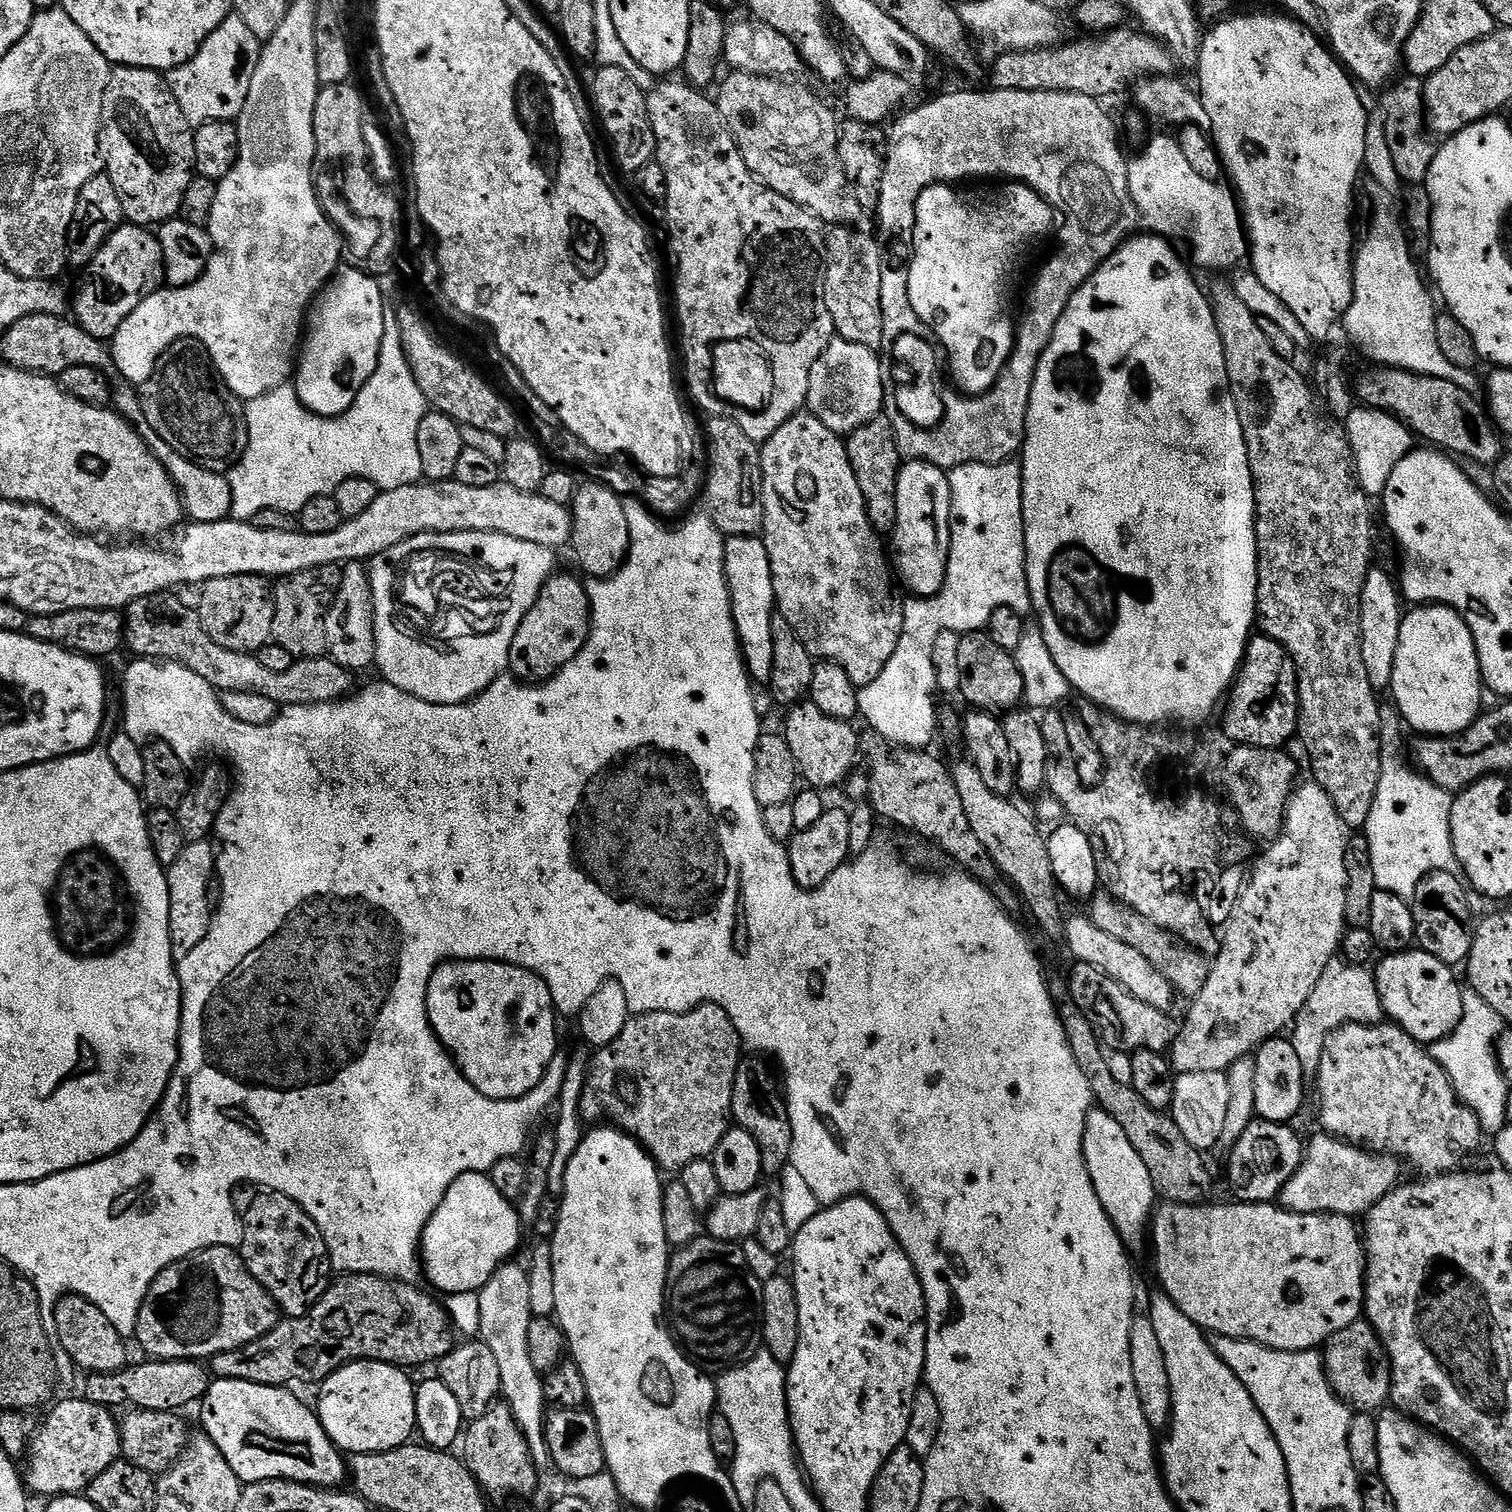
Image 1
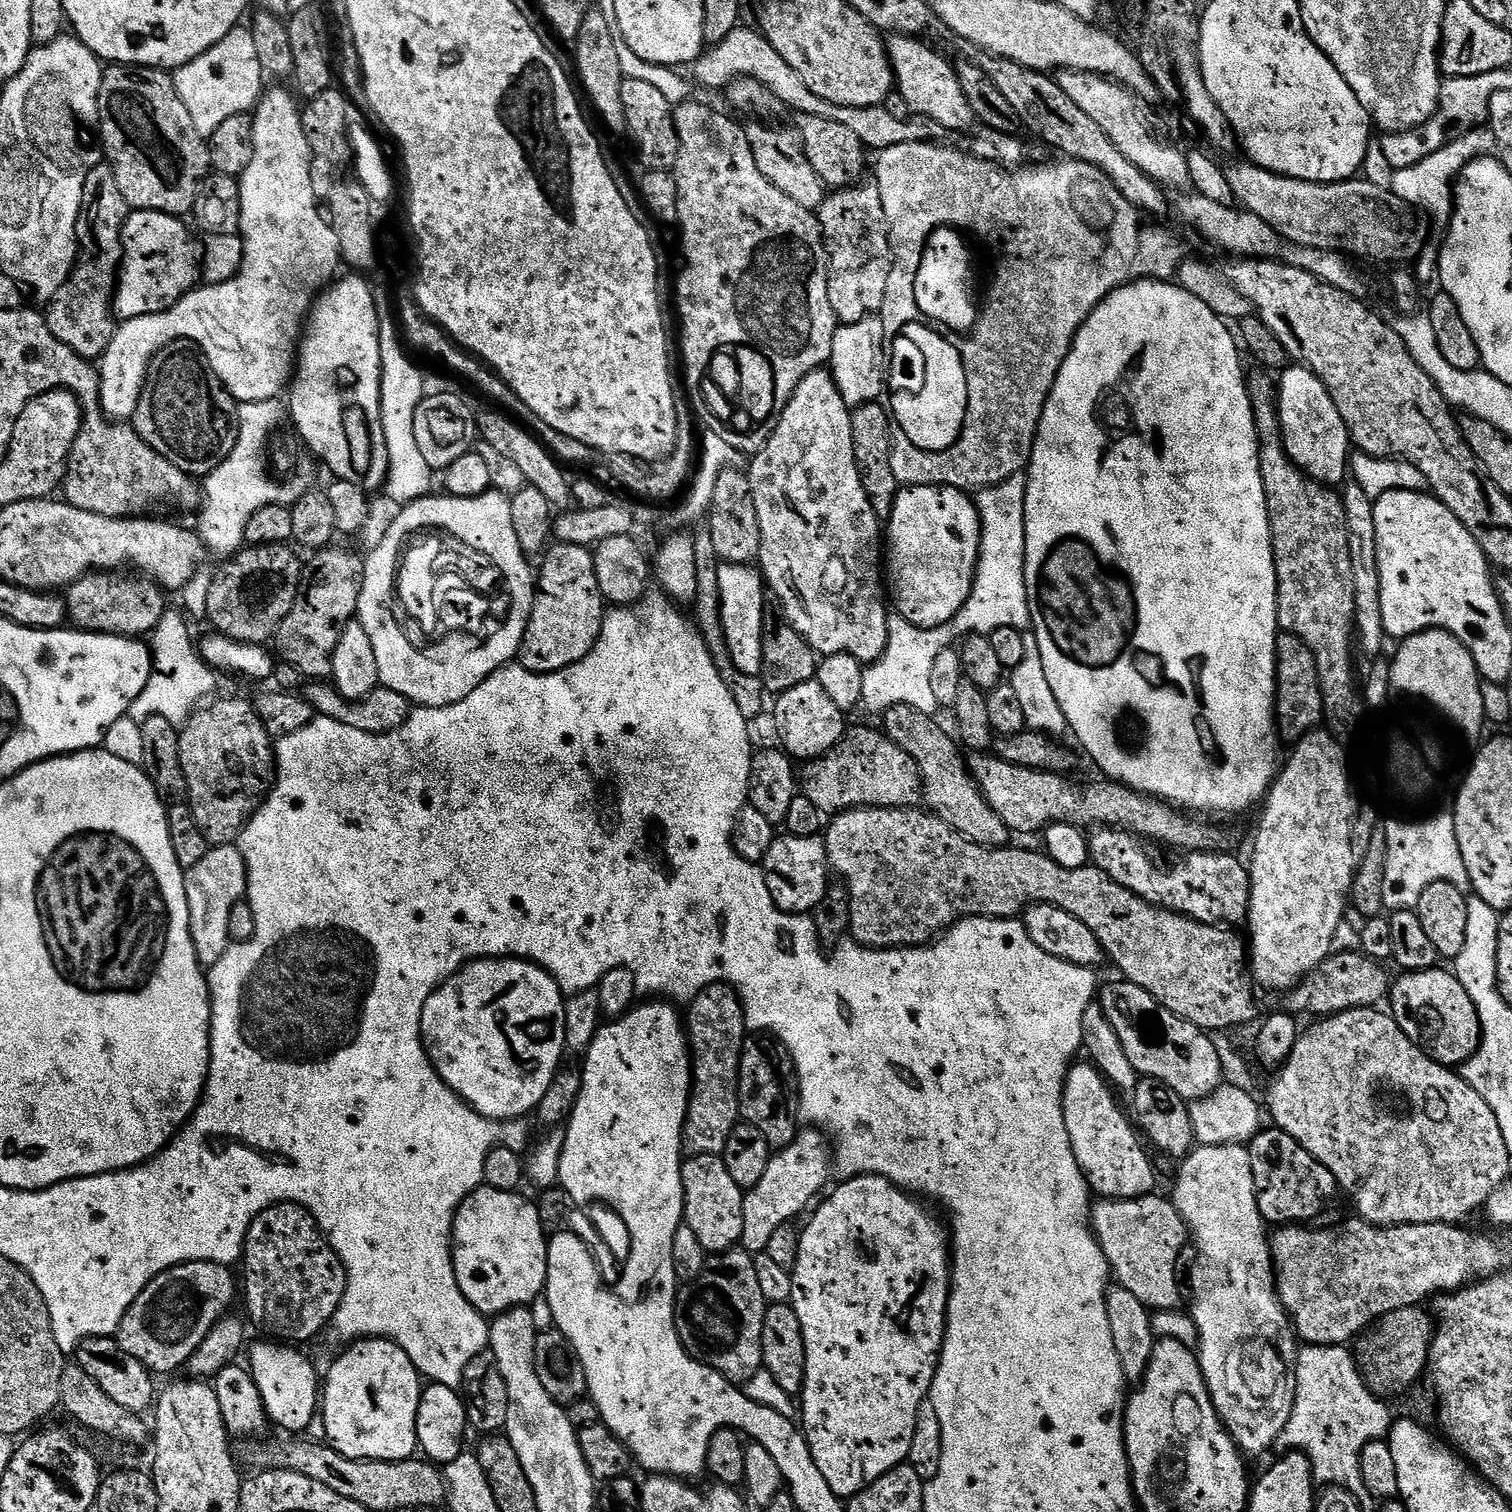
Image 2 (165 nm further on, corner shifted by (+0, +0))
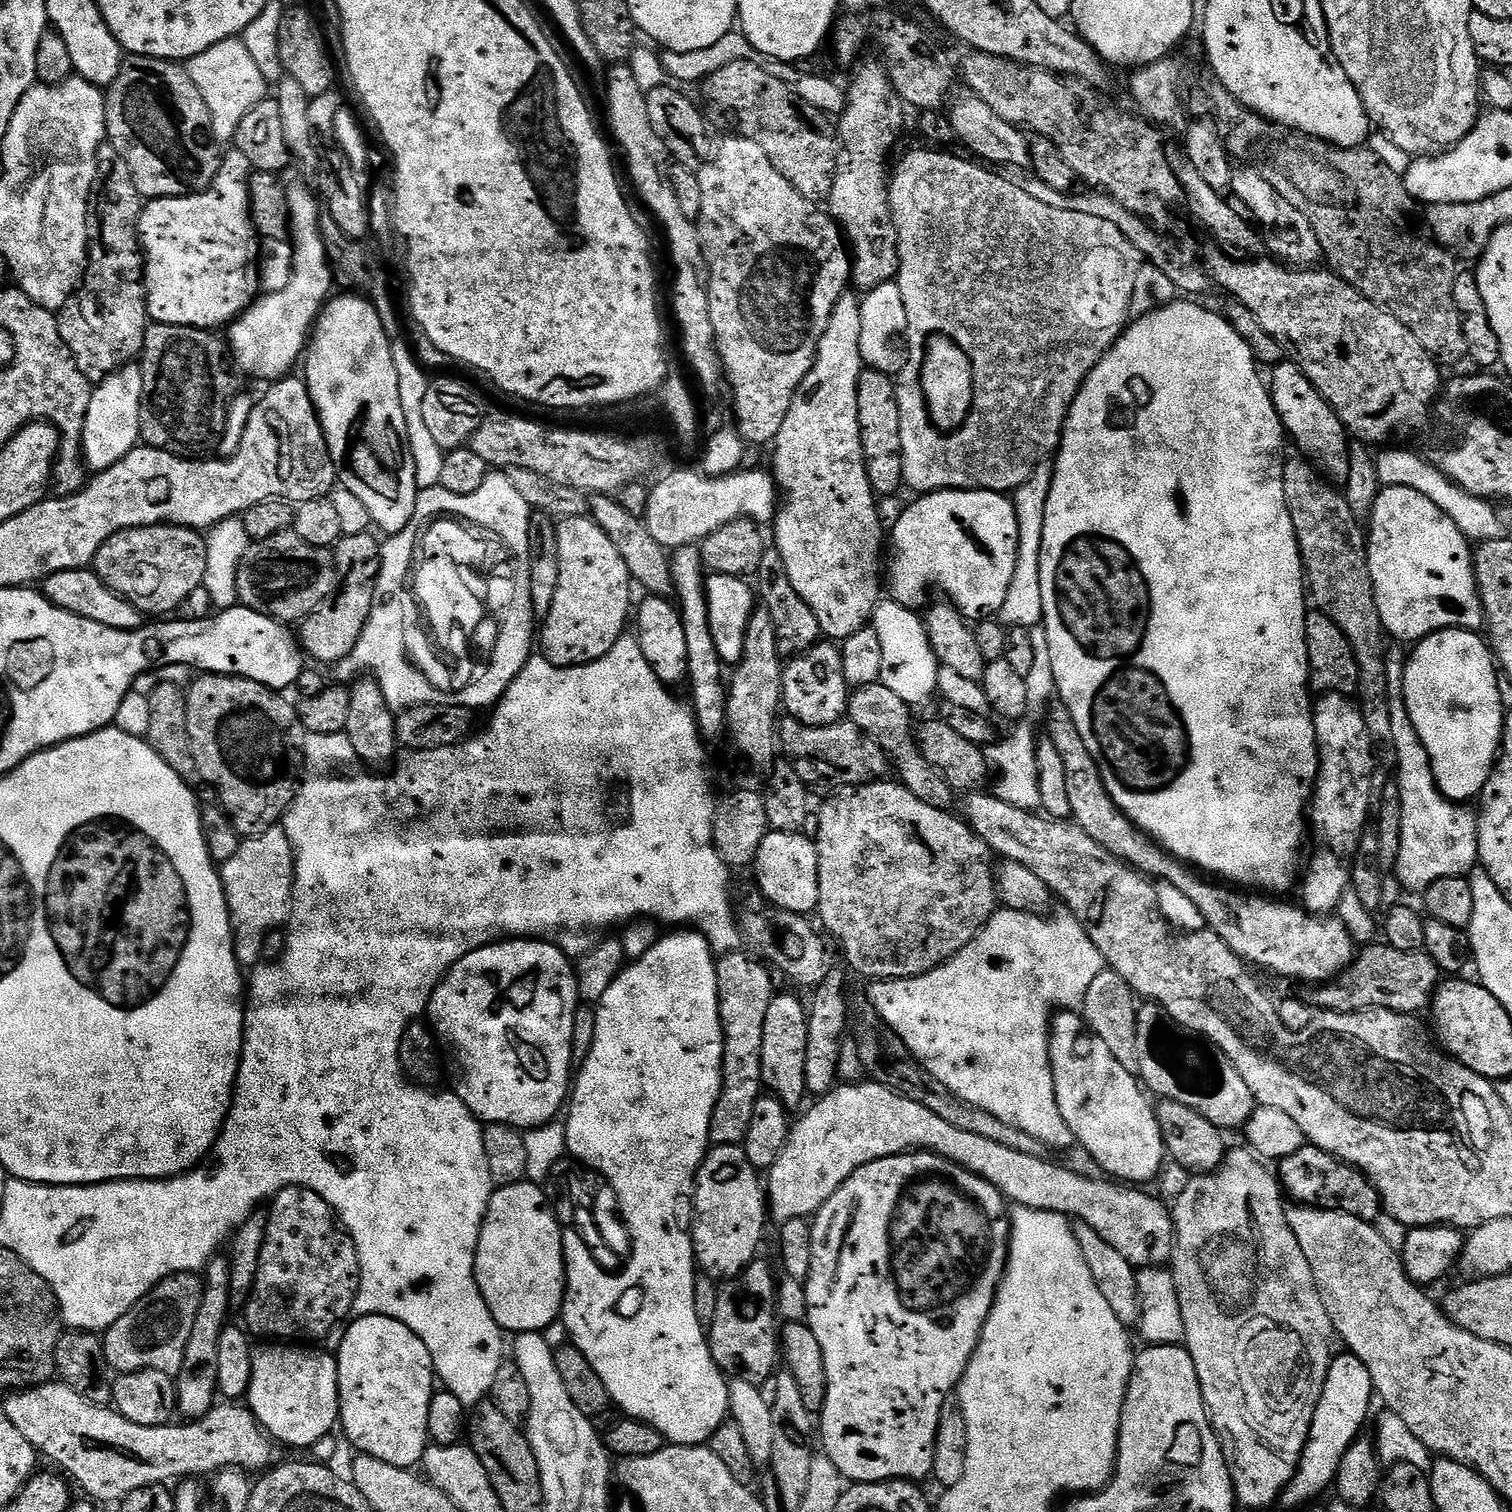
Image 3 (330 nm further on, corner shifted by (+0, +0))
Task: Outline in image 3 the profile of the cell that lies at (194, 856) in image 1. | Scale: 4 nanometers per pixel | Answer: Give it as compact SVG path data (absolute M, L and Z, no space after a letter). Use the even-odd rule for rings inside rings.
M283 827L266 830L266 834L245 839L230 862L219 865L220 881L232 919L236 938L236 961L252 970L261 963L264 943L275 928L283 929L292 915L292 887L296 877L296 854Z

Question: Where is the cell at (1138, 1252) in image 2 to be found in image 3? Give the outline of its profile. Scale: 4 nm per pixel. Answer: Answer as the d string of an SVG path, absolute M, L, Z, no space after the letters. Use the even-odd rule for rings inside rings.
M875 1082L867 1083L841 1083L825 1096L819 1097L816 1105L797 1124L795 1121L789 1127L788 1141L782 1154L778 1154L778 1162L774 1162L774 1166L766 1172L766 1203L771 1219L776 1220L777 1225L794 1218L815 1217L823 1204L862 1166L882 1158L900 1156L903 1152L923 1150L946 1158L975 1176L981 1176L1003 1194L1005 1201L1013 1205L1043 1212L1060 1212L1069 1218L1077 1216L1075 1219L1079 1223L1090 1226L1099 1236L1106 1238L1106 1242L1110 1242L1110 1246L1114 1246L1114 1250L1118 1250L1118 1254L1122 1254L1122 1258L1126 1258L1126 1262L1130 1262L1137 1270L1159 1268L1171 1261L1176 1232L1172 1229L1172 1213L1167 1203L1164 1205L1162 1201L1147 1196L1139 1187L1121 1186L1108 1178L1091 1180L1060 1164L1051 1164L1051 1159L1043 1156L1018 1154L1018 1150L998 1146L998 1142L990 1142L990 1138L950 1126L950 1122L930 1114L926 1106L918 1106L918 1102L900 1095L892 1088Z

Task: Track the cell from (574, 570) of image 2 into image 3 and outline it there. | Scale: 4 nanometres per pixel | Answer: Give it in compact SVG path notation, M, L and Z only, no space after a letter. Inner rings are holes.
M587 515L583 516L571 516L568 519L561 519L556 524L556 537L558 538L558 590L554 594L554 606L550 606L547 616L543 617L542 624L544 629L539 629L538 632L538 648L542 651L543 659L550 661L556 668L573 668L579 664L589 664L595 660L601 660L609 650L614 646L614 642L618 642L618 638L625 635L627 626L630 624L630 605L633 603L632 592L628 589L630 585L630 577L627 570L626 562L622 560L622 556L618 554L618 549L611 542L607 534L595 523L595 521L589 518Z

